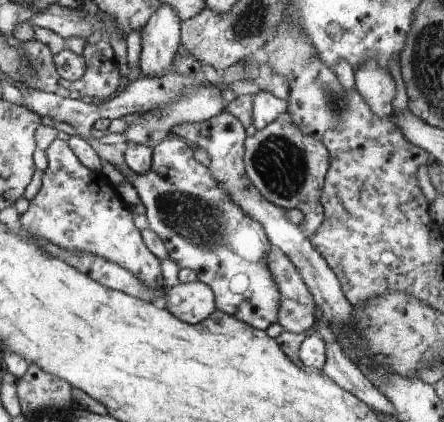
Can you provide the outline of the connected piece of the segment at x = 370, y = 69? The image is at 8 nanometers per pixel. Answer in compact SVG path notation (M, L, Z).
M371 57L355 72L356 89L365 97L373 112L383 118L392 118L397 84L389 69L383 68L377 59Z

